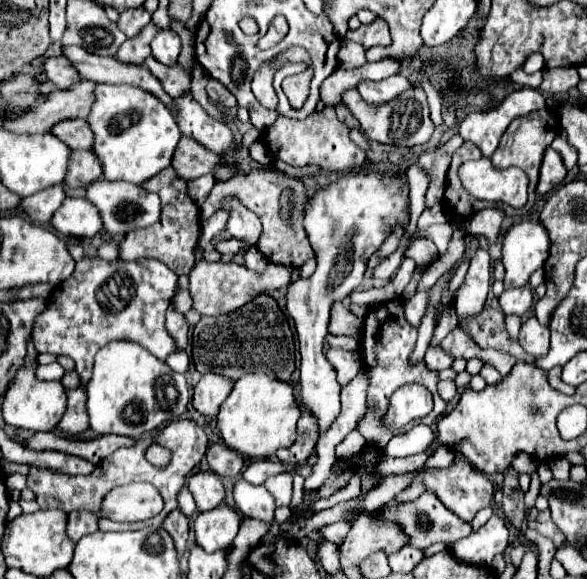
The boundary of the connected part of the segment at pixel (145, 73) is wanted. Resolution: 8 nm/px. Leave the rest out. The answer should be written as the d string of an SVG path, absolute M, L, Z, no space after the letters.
M63 46L63 56L69 58L69 62L73 62L79 76L85 80L129 82L141 86L143 90L149 90L159 100L163 100L167 108L173 108L173 100L165 94L165 90L161 90L157 78L153 78L153 74L149 74L149 70L145 70L143 66L123 66L113 56L103 58L97 54L89 54L87 50L81 50L81 46Z

